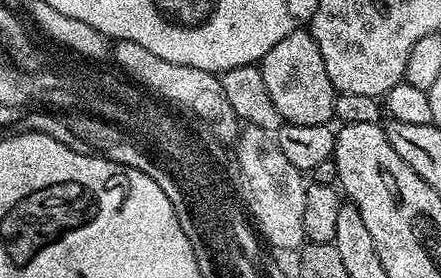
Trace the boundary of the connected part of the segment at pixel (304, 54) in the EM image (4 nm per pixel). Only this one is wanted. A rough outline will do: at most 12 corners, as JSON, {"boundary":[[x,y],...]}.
{"boundary":[[310,29],[261,63],[287,124],[328,125],[337,91]]}

